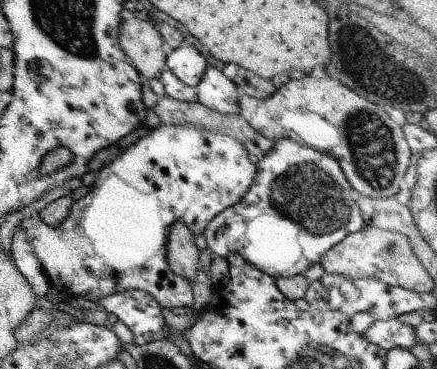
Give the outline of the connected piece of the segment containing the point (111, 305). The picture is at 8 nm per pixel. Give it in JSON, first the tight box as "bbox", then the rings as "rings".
{"bbox":[95,290,168,346],"rings":[[[125,290],[100,297],[95,303],[113,313],[133,334],[133,344],[140,346],[155,339],[167,339],[168,331],[162,325],[160,305],[141,290]]]}

